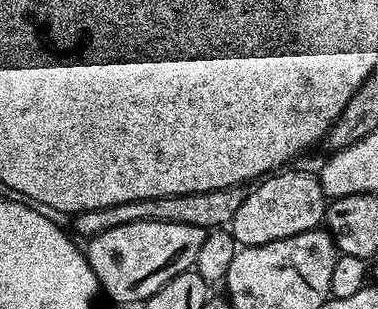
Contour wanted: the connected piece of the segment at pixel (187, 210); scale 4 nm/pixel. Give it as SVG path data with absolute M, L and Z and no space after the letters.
M240 185L225 189L213 189L205 193L185 193L184 195L170 195L160 199L138 199L121 205L109 205L92 211L81 211L73 219L76 231L74 234L90 237L105 233L105 229L113 229L117 225L129 225L141 221L197 225L204 229L223 229L233 221L233 213L237 213L237 209L241 209L241 201L245 201L247 193L248 188Z

